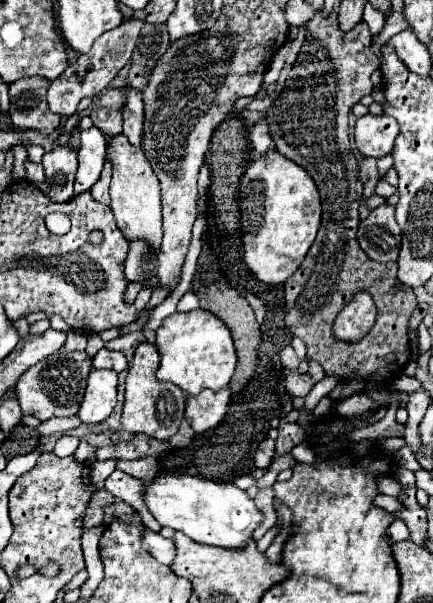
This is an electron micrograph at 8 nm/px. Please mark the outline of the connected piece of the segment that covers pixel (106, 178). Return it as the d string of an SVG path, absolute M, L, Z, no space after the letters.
M105 163L103 173L99 177L99 181L91 187L91 195L95 201L101 201L105 205L109 205L109 181L111 181L111 163Z

